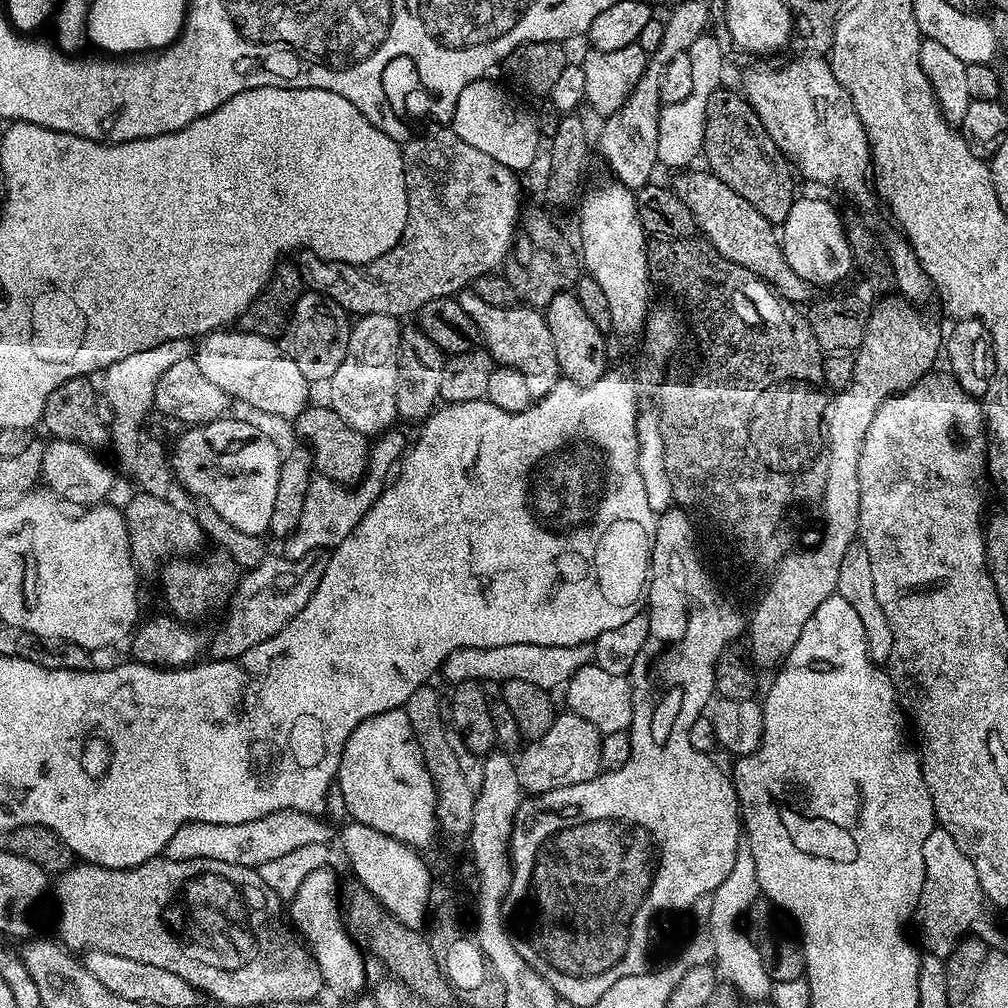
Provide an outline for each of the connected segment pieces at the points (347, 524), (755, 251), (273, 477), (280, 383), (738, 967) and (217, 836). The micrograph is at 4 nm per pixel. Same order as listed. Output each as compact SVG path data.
M392 430L387 433L388 448L373 447L369 451L368 470L355 486L335 484L330 478L319 474L313 475L310 490L306 490L306 502L302 505L302 518L298 518L298 526L283 541L283 559L301 560L304 556L319 553L319 548L331 550L351 534L354 526L358 526L358 522L362 522L370 506L374 506L377 498L384 493L393 475L394 465L405 455L404 436L396 431Z
M696 170L677 171L673 175L676 177L670 181L670 187L686 206L686 210L690 210L699 235L712 244L722 258L768 281L783 299L793 302L806 299L810 286L802 278L798 278L794 270L790 270L781 241L777 233L776 236L772 233L775 232L773 224L762 218L762 214L758 214L758 210L754 210L750 202L734 194L734 190L730 190L730 186L726 186L726 182L719 180L713 172L692 171Z
M221 418L211 420L208 424L197 424L184 430L176 444L176 452L171 453L172 470L177 481L180 480L203 503L208 504L226 522L231 522L237 530L245 534L264 536L270 526L270 514L274 510L274 497L278 491L278 470L282 459L282 448L279 448L266 433L244 420Z
M217 330L209 332L197 344L200 345L197 348L195 345L194 359L198 370L233 401L241 400L268 416L289 418L299 416L309 407L310 382L295 362L284 355L283 347L275 339L256 332Z
M741 838L738 842L738 854L734 854L734 866L730 874L722 881L722 886L712 892L710 902L710 938L714 942L714 969L723 983L733 984L745 1001L772 999L773 980L766 974L766 966L762 966L762 958L758 958L758 950L754 950L754 942L742 927L748 908L761 895L758 882L758 869L754 866L754 854L750 850L750 842Z
M275 812L266 814L266 818L258 818L241 824L183 824L166 842L163 855L169 860L193 860L194 858L210 858L218 862L230 862L238 866L259 869L260 865L274 858L283 858L290 850L298 850L311 844L328 844L333 839L326 825L320 821L319 815L311 812Z

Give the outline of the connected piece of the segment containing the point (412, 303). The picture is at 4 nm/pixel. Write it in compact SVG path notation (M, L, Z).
M451 130L436 131L440 132L434 133L433 136L417 135L403 145L404 177L406 178L406 190L408 191L408 225L399 242L389 252L382 254L382 258L378 258L374 262L363 266L351 264L346 269L346 267L337 267L331 264L316 264L315 260L309 257L308 260L305 260L304 265L300 267L300 276L311 291L320 292L334 302L338 302L353 317L359 318L382 314L383 316L405 318L404 316L410 315L411 312L412 315L419 313L420 309L426 306L432 299L455 297L457 294L465 291L466 286L471 285L472 281L477 280L479 276L495 273L503 265L504 261L508 259L508 253L513 251L514 237L518 232L522 211L522 203L520 204L521 177L517 173L511 172L502 162L494 162L494 158L490 158L490 154L482 154L482 150L474 150L474 146L470 146L470 142L462 142L462 138L458 138L456 132Z

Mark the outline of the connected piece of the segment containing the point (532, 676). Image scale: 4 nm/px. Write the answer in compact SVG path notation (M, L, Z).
M515 644L514 646L494 646L493 648L459 648L444 659L442 676L452 680L453 685L467 680L477 682L503 682L521 680L534 682L549 690L567 685L568 679L582 666L593 663L592 644L578 646L534 646L533 644Z

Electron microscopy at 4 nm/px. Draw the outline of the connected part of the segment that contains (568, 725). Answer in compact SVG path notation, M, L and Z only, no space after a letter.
M567 710L561 711L550 730L546 730L542 738L525 743L522 751L515 757L521 789L525 793L539 794L558 790L562 786L590 782L590 778L599 776L602 771L601 739L601 732L589 720Z

